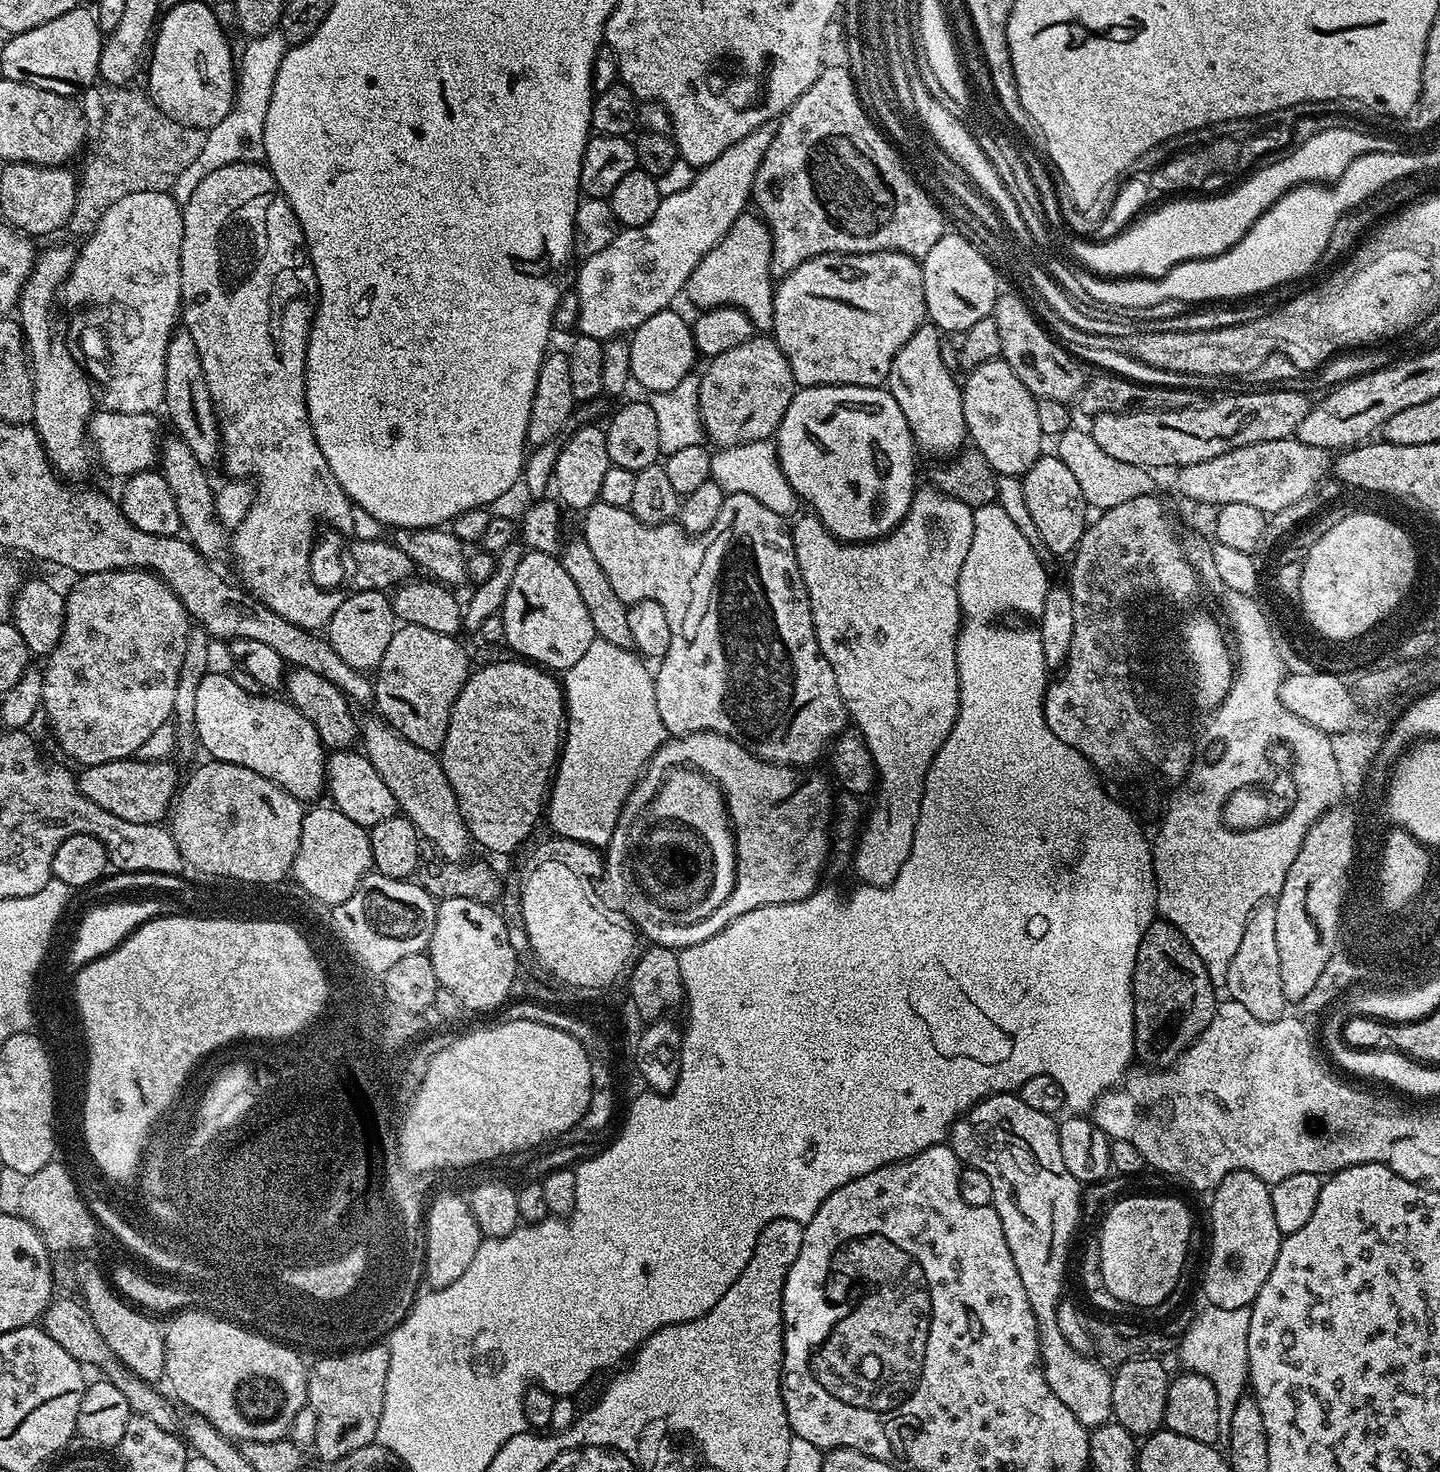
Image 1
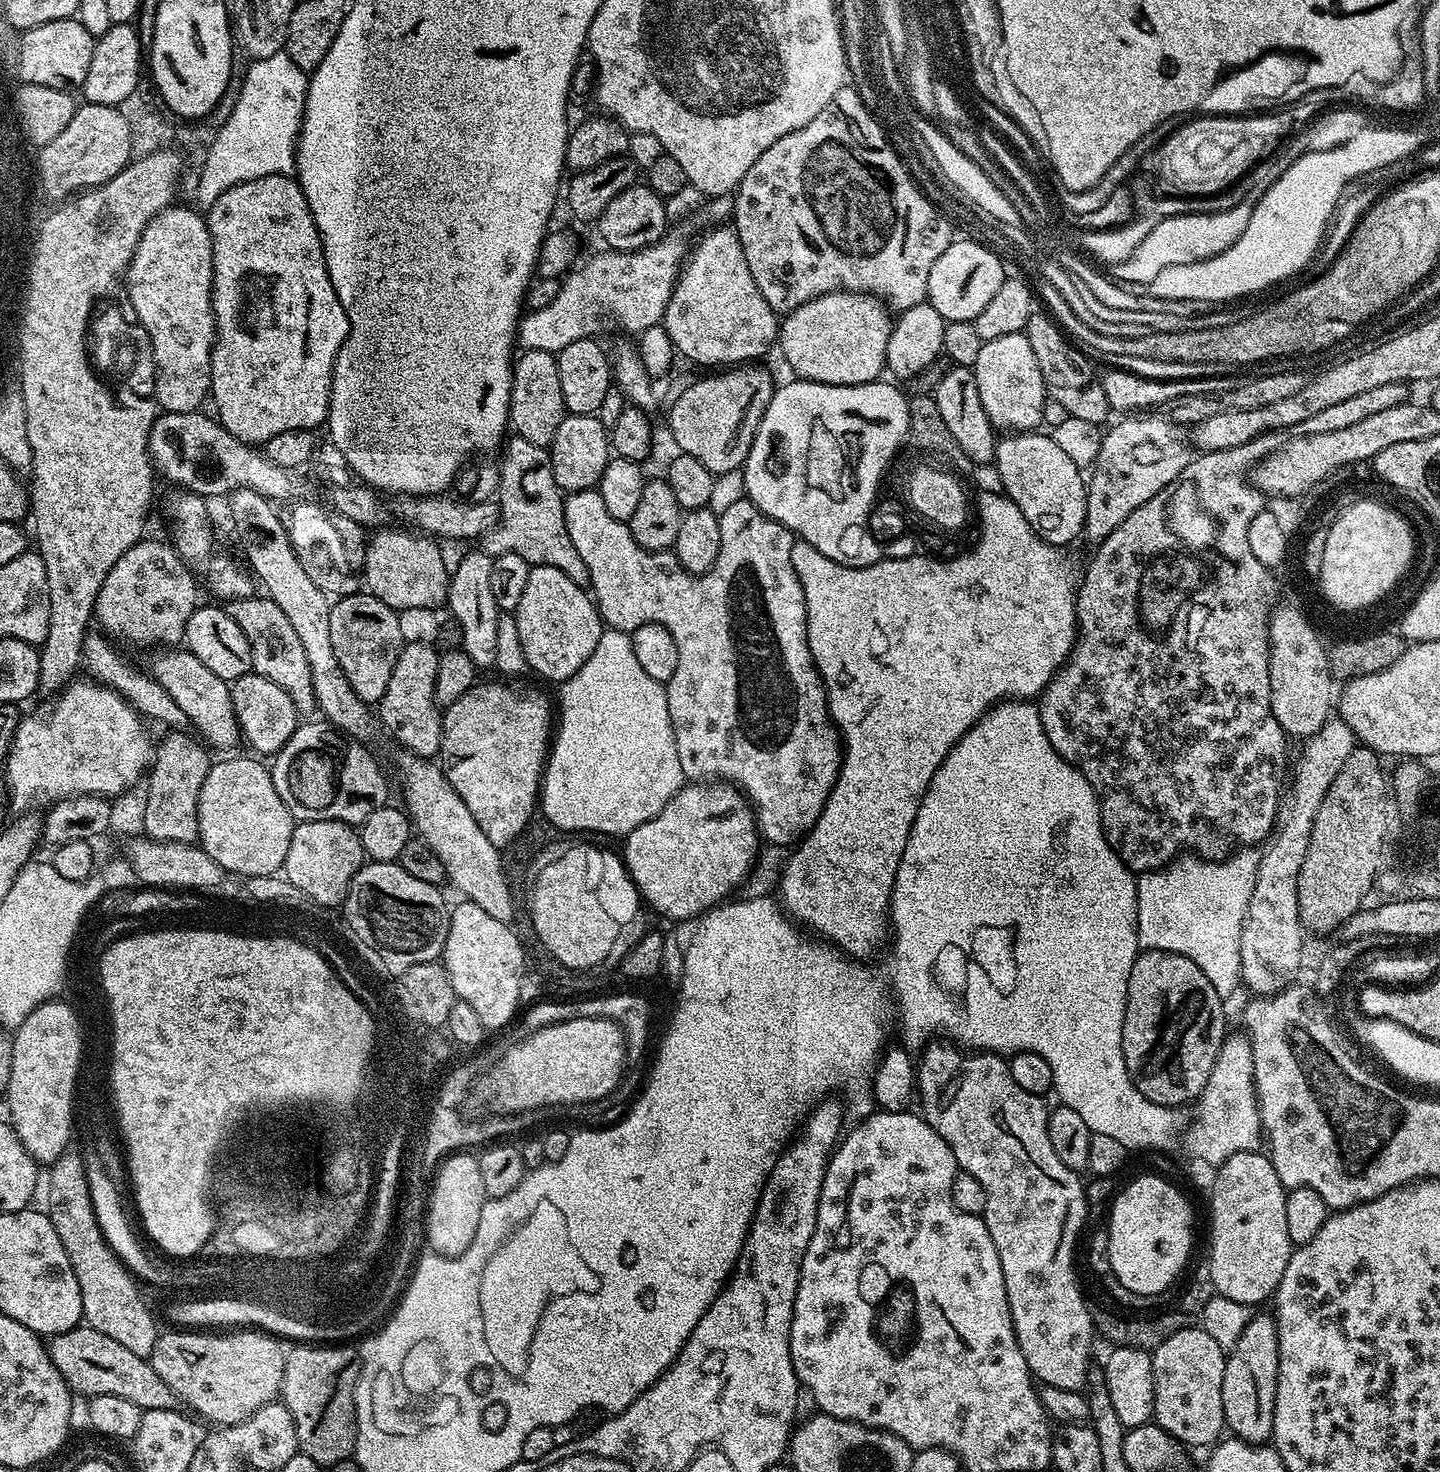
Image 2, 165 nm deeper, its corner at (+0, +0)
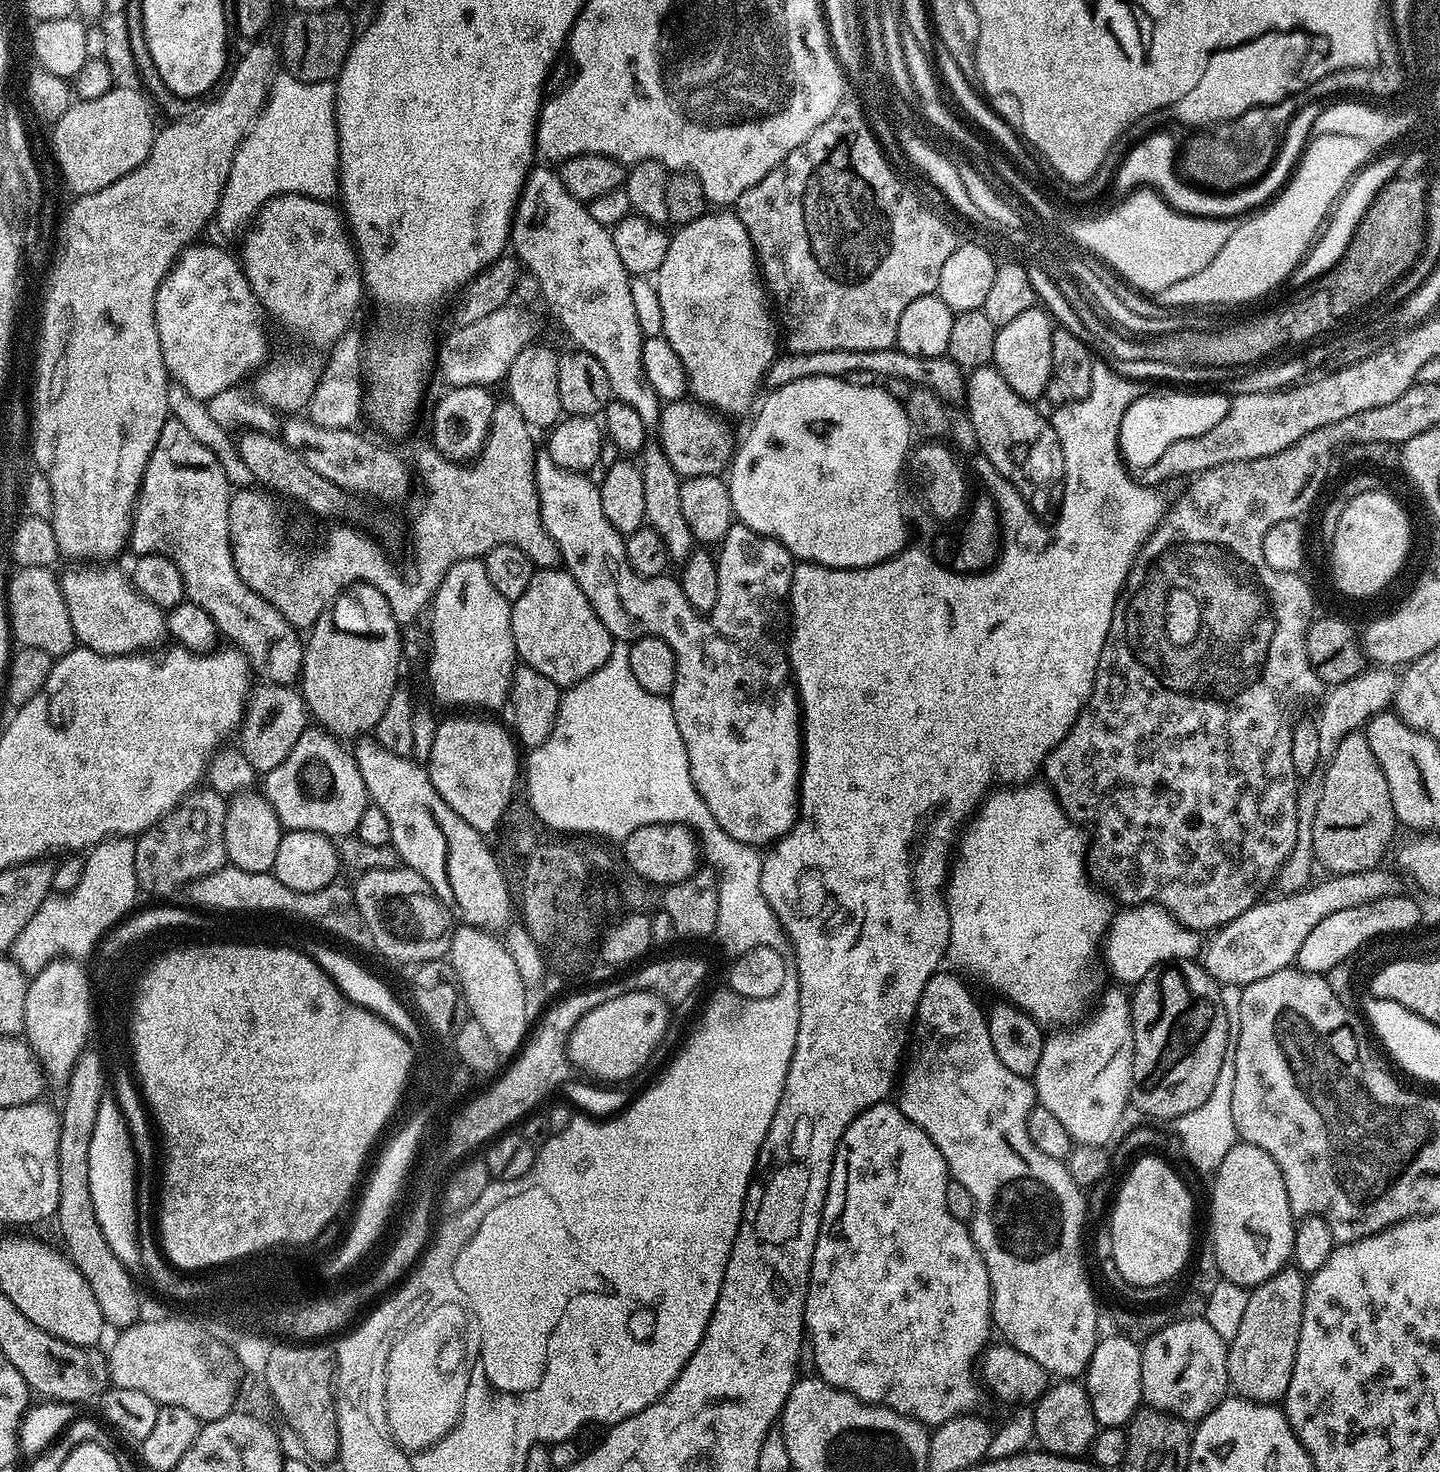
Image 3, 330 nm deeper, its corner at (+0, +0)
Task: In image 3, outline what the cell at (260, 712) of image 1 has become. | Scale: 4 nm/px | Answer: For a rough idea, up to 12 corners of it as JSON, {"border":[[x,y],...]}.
{"border":[[112,562],[59,573],[77,641],[103,656],[155,649],[165,609]]}

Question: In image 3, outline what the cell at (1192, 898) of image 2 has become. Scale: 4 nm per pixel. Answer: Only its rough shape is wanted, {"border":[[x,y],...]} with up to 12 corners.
{"border":[[1161,904],[1113,915],[1112,980],[1199,957],[1201,937]]}

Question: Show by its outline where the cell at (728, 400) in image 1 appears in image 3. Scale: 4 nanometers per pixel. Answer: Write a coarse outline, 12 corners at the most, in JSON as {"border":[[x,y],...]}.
{"border":[[688,398],[661,407],[658,443],[680,477],[720,476],[734,440]]}

